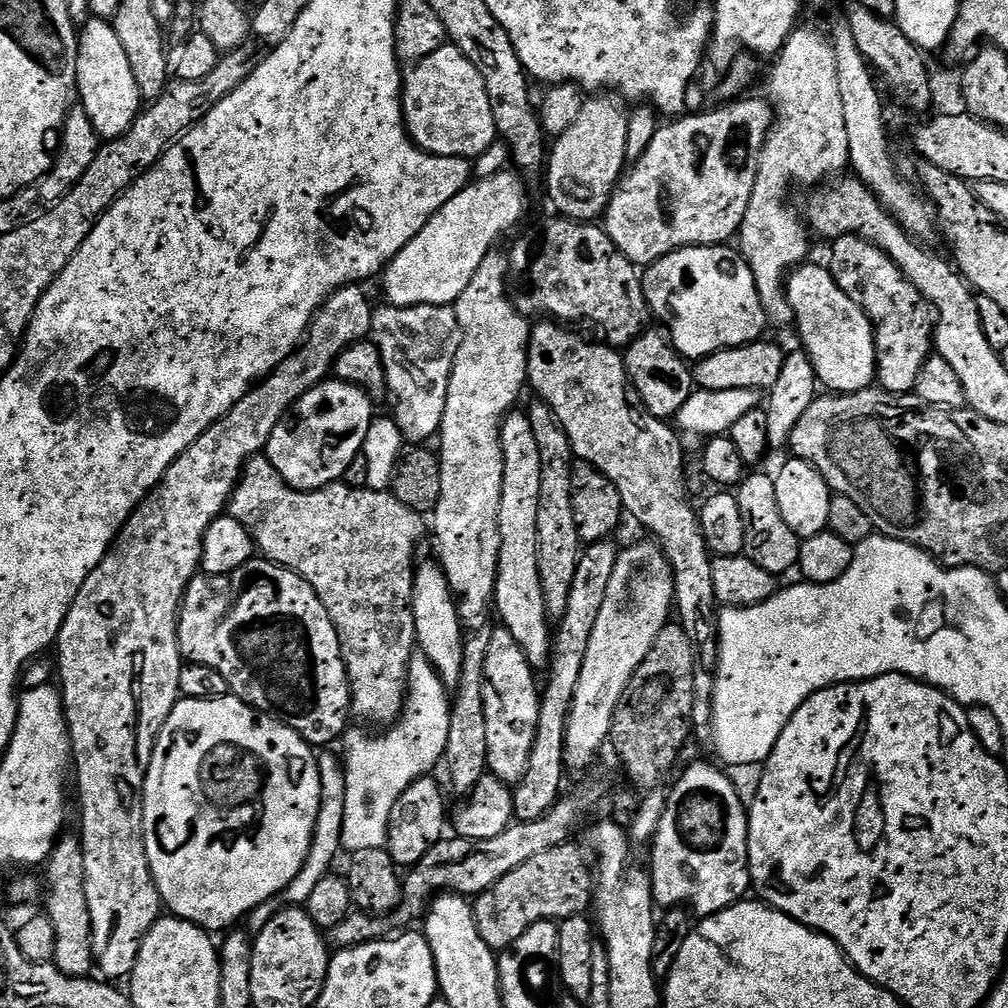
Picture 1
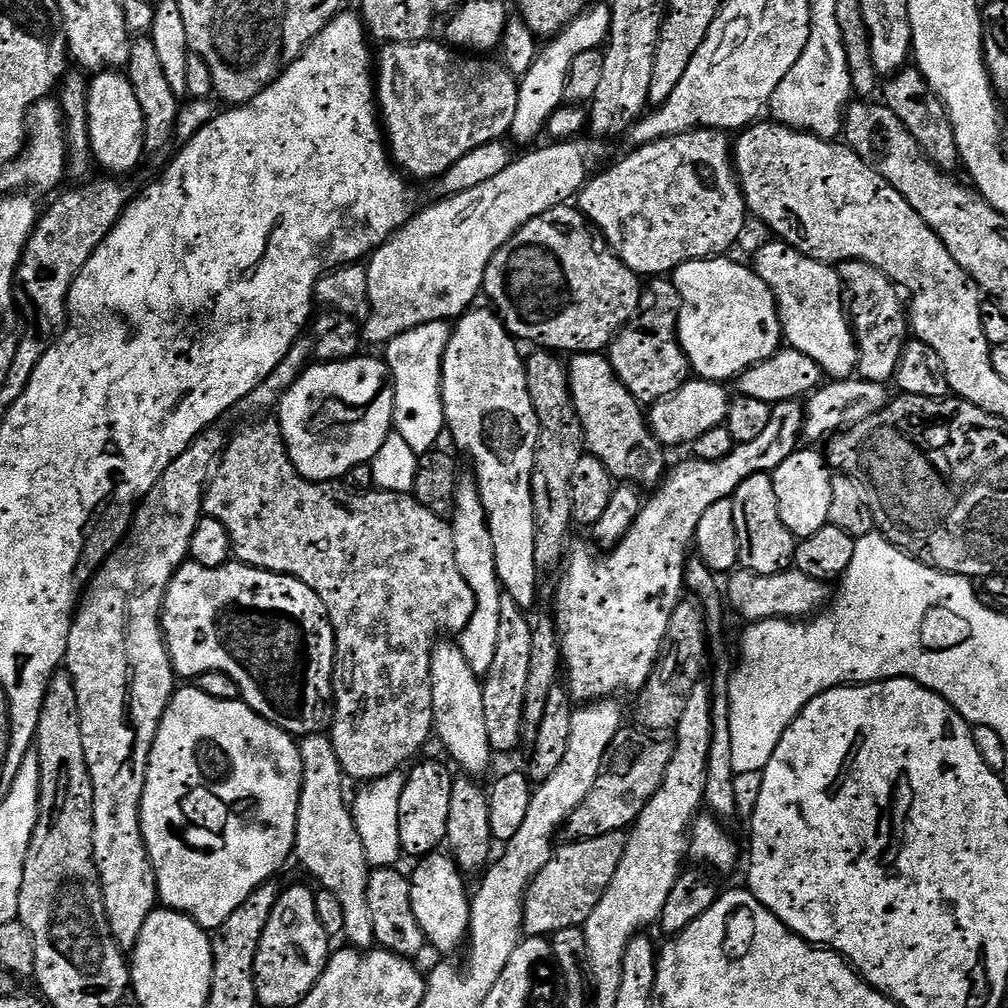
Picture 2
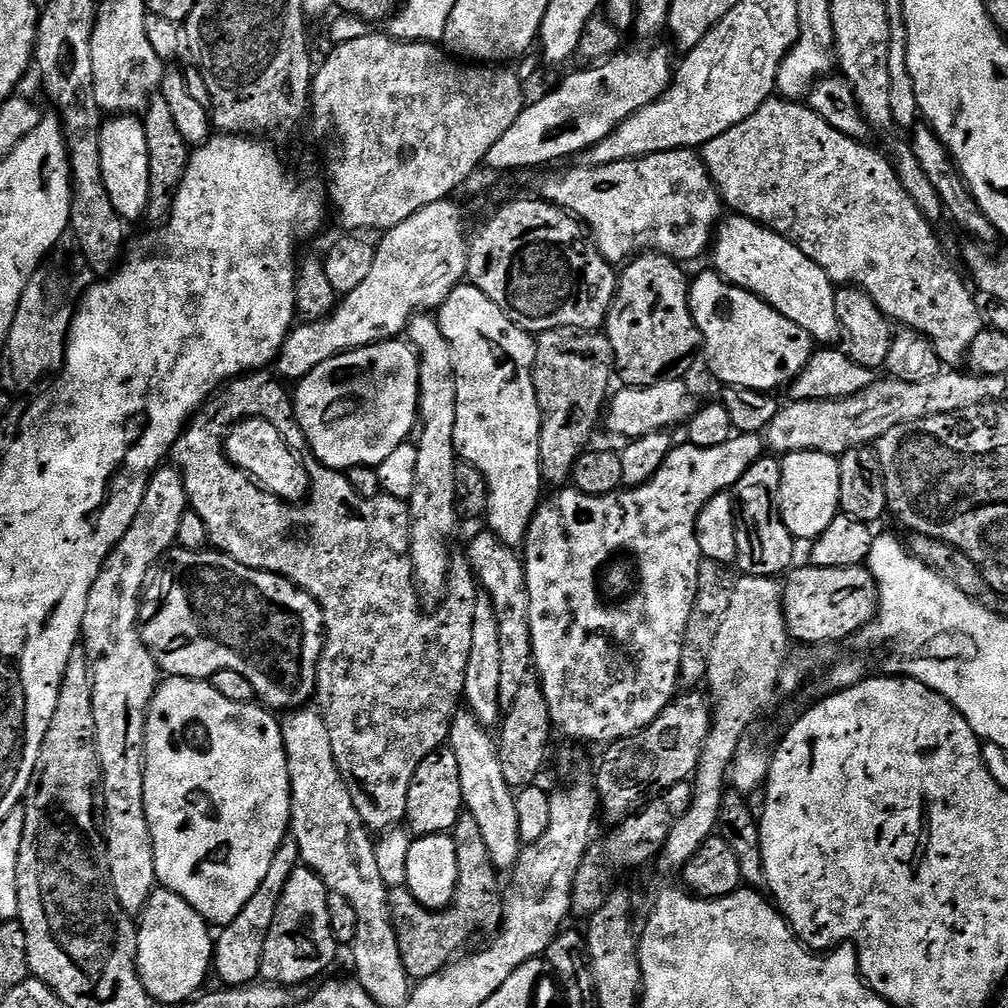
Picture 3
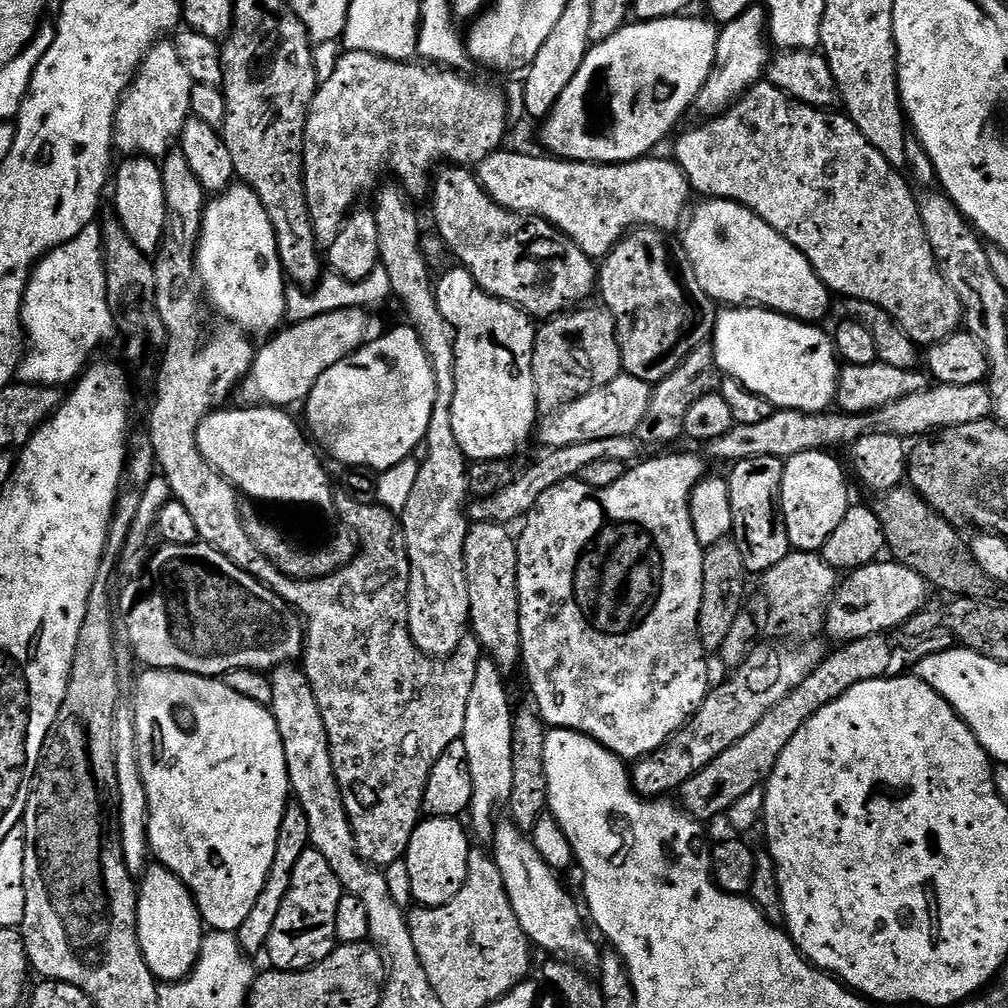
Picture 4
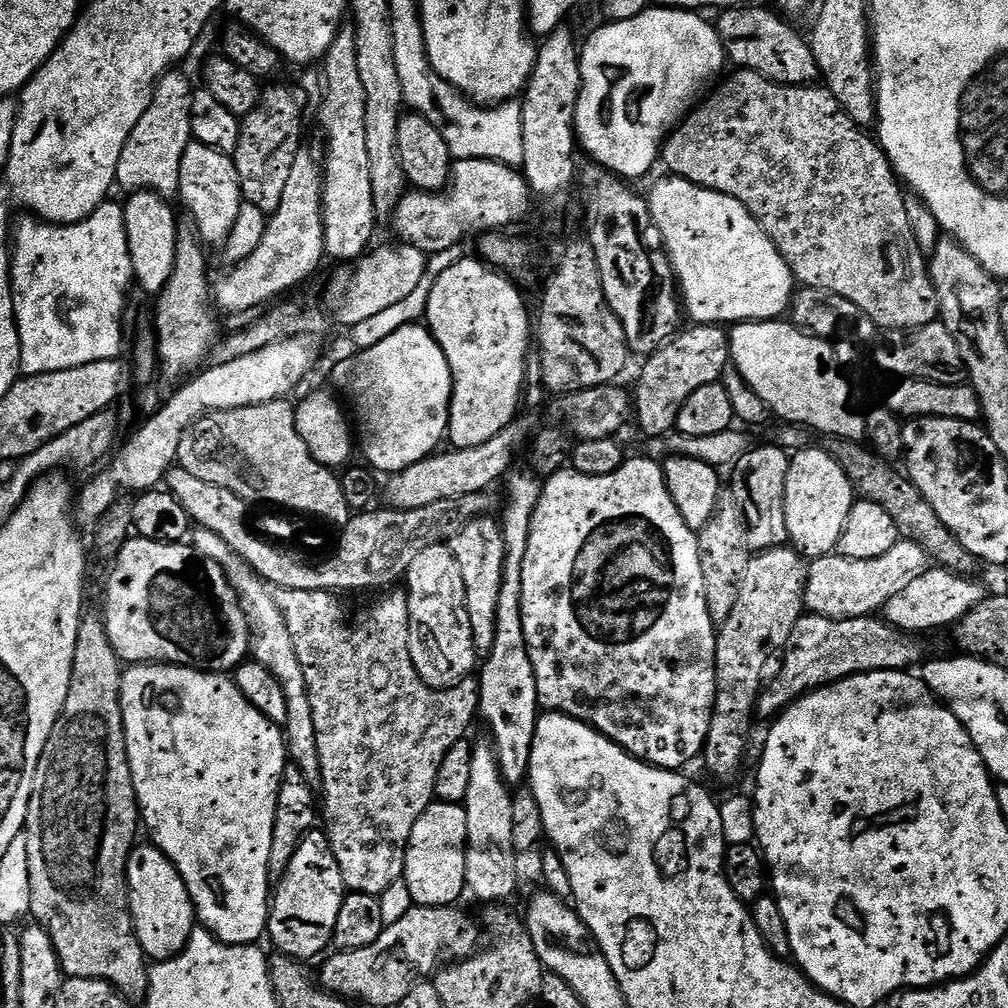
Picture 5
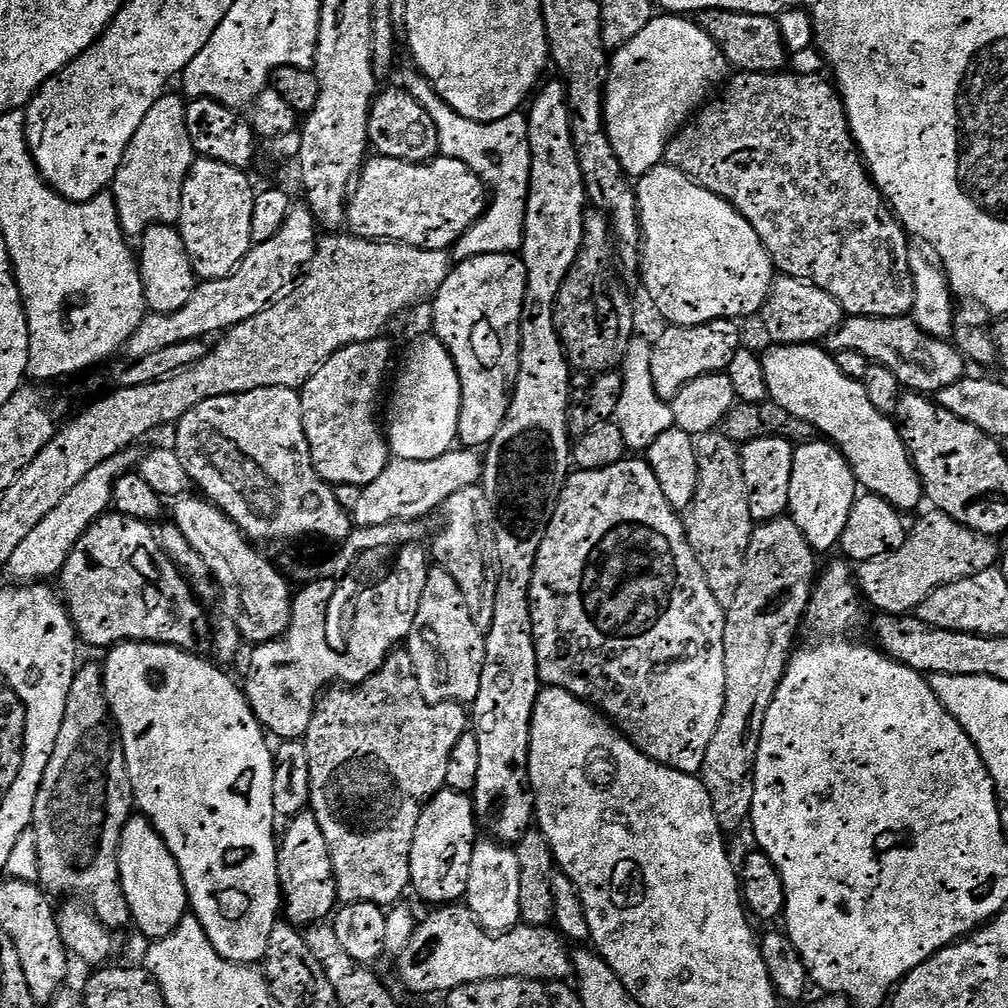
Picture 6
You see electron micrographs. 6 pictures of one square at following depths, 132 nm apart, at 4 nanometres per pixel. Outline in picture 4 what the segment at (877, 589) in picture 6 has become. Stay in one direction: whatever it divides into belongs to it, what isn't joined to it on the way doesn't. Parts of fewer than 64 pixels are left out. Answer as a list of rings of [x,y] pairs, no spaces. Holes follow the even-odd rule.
[[[789,551],[778,566],[763,573],[762,580],[764,600],[768,603],[768,628],[776,635],[773,637],[808,638],[823,629],[826,609],[838,587],[838,573],[823,556],[814,552]]]

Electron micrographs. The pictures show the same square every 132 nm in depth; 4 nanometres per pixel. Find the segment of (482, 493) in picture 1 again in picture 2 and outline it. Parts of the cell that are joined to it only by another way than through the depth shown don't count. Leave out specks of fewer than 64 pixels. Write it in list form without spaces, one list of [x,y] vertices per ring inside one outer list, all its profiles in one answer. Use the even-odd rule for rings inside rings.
[[[464,478],[460,481],[450,523],[454,534],[454,558],[458,558],[458,570],[462,570],[462,578],[466,578],[470,590],[474,590],[475,598],[474,615],[459,633],[458,643],[470,668],[474,670],[476,676],[482,678],[489,672],[498,648],[501,602],[505,593],[500,587],[498,570],[494,562],[494,542],[490,538],[488,515],[482,506],[480,490],[471,479]]]

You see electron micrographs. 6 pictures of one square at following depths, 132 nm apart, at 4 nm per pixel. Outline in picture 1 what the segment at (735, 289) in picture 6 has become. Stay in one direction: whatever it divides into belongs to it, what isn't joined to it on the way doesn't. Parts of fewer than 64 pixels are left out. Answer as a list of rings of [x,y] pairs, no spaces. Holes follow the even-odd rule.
[[[805,262],[786,281],[794,328],[800,331],[803,351],[808,353],[816,379],[829,393],[861,392],[876,380],[876,334],[872,321],[843,292],[827,267]]]

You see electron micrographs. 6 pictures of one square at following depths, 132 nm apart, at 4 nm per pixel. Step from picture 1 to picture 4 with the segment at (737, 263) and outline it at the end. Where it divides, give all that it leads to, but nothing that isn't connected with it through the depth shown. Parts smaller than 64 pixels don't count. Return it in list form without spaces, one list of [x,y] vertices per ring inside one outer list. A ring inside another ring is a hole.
[[[728,306],[716,316],[716,325],[710,328],[710,343],[715,356],[715,367],[719,369],[725,377],[738,381],[742,386],[746,386],[746,390],[750,390],[754,394],[758,394],[762,398],[766,398],[776,410],[787,410],[790,412],[826,412],[833,407],[836,399],[836,378],[838,375],[838,357],[836,354],[836,346],[831,335],[828,336],[812,322],[796,320],[793,316],[784,316],[780,312],[771,312],[769,308],[757,308],[755,306]]]

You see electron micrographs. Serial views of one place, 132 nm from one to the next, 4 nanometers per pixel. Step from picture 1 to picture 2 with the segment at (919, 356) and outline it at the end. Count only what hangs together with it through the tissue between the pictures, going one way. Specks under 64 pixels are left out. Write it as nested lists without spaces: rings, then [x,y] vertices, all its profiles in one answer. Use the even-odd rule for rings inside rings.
[[[845,260],[843,264],[839,265],[838,271],[842,292],[846,297],[846,311],[856,333],[856,349],[860,352],[859,379],[887,385],[895,377],[900,355],[903,354],[904,345],[910,339],[910,316],[906,311],[905,297],[902,295],[901,289],[893,284],[890,277],[883,276],[877,268],[861,260]]]

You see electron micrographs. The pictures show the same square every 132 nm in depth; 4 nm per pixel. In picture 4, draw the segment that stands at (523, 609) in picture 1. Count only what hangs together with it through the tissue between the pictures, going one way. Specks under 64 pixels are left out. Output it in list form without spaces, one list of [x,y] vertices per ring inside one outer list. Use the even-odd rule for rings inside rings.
[[[456,266],[453,272],[437,279],[434,287],[438,310],[442,310],[442,318],[446,318],[452,327],[456,342],[456,389],[452,407],[454,438],[458,438],[458,446],[462,446],[469,461],[508,460],[531,436],[533,439],[538,424],[532,373],[537,325],[533,317],[527,316],[521,308],[486,294],[462,266]]]

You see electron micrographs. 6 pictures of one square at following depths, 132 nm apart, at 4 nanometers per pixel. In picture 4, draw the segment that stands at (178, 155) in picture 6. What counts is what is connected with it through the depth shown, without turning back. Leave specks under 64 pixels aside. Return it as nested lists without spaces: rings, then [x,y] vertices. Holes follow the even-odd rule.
[[[157,42],[152,49],[144,55],[136,76],[132,79],[132,85],[120,99],[120,105],[116,111],[116,121],[112,127],[112,143],[117,153],[125,152],[128,158],[163,158],[173,151],[174,145],[180,139],[180,132],[184,124],[192,116],[192,79],[190,74],[182,67],[178,59],[178,50],[175,43]]]

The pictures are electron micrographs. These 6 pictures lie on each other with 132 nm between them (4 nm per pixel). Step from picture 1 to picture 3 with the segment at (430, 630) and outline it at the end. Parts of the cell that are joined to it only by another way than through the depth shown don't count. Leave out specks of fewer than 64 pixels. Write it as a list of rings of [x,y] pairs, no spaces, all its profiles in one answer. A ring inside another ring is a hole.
[[[461,710],[452,719],[448,744],[458,758],[458,775],[462,777],[462,798],[467,815],[478,822],[482,839],[490,849],[490,858],[497,870],[515,869],[522,845],[518,834],[518,810],[514,789],[502,774],[502,762],[496,753],[497,741],[487,727],[469,710]]]

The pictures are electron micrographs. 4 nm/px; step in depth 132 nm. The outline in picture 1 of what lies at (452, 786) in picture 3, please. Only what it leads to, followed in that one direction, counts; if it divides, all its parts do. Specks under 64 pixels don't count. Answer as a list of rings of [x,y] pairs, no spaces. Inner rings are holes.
[[[435,775],[421,776],[394,802],[394,810],[390,810],[388,823],[388,858],[393,865],[404,870],[411,870],[419,864],[422,858],[439,840],[445,839],[444,823],[449,823],[450,808],[444,805],[444,792],[435,780]],[[401,864],[401,865],[400,865]],[[404,867],[404,868],[403,868]]]

